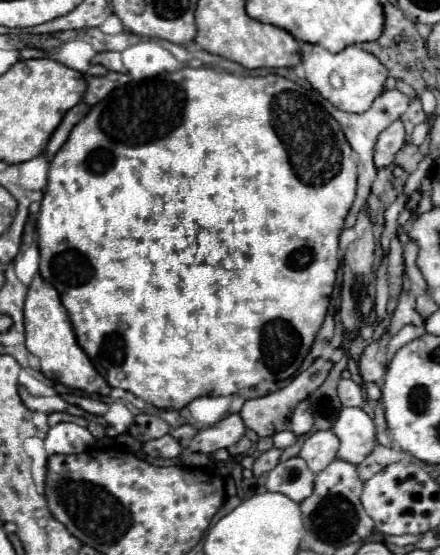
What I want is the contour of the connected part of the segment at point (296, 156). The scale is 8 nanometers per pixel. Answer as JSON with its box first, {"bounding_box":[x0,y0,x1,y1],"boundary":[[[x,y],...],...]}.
{"bounding_box":[36,66,356,410],"boundary":[[[184,66],[176,72],[170,74],[160,74],[156,78],[150,80],[142,80],[142,82],[130,82],[118,90],[112,92],[112,96],[108,96],[106,100],[98,102],[96,106],[90,108],[90,112],[76,124],[76,128],[72,128],[70,138],[66,140],[66,144],[58,150],[58,154],[54,156],[54,160],[50,162],[50,170],[48,170],[48,186],[44,190],[44,198],[40,204],[40,214],[36,220],[36,232],[38,232],[38,248],[40,248],[40,276],[52,284],[60,298],[64,308],[68,310],[68,316],[72,320],[78,344],[84,348],[84,352],[88,354],[88,358],[92,360],[94,368],[102,374],[104,370],[104,378],[112,388],[122,388],[128,390],[132,394],[136,394],[138,398],[142,398],[144,402],[156,406],[156,408],[174,408],[180,410],[184,406],[188,406],[194,398],[200,396],[232,396],[242,388],[250,388],[260,384],[262,380],[278,380],[278,378],[290,378],[302,364],[302,360],[306,358],[306,354],[310,352],[310,346],[314,342],[316,332],[320,330],[328,304],[330,304],[330,294],[334,290],[334,280],[336,280],[336,270],[340,266],[338,260],[338,236],[344,228],[344,220],[346,214],[354,202],[356,196],[356,158],[354,152],[350,148],[350,144],[346,142],[346,136],[340,128],[340,124],[328,114],[328,110],[322,106],[322,98],[318,96],[318,92],[314,90],[304,90],[300,84],[286,80],[282,76],[276,74],[268,74],[268,76],[234,76],[228,72],[218,72],[212,68],[190,68]]]}

